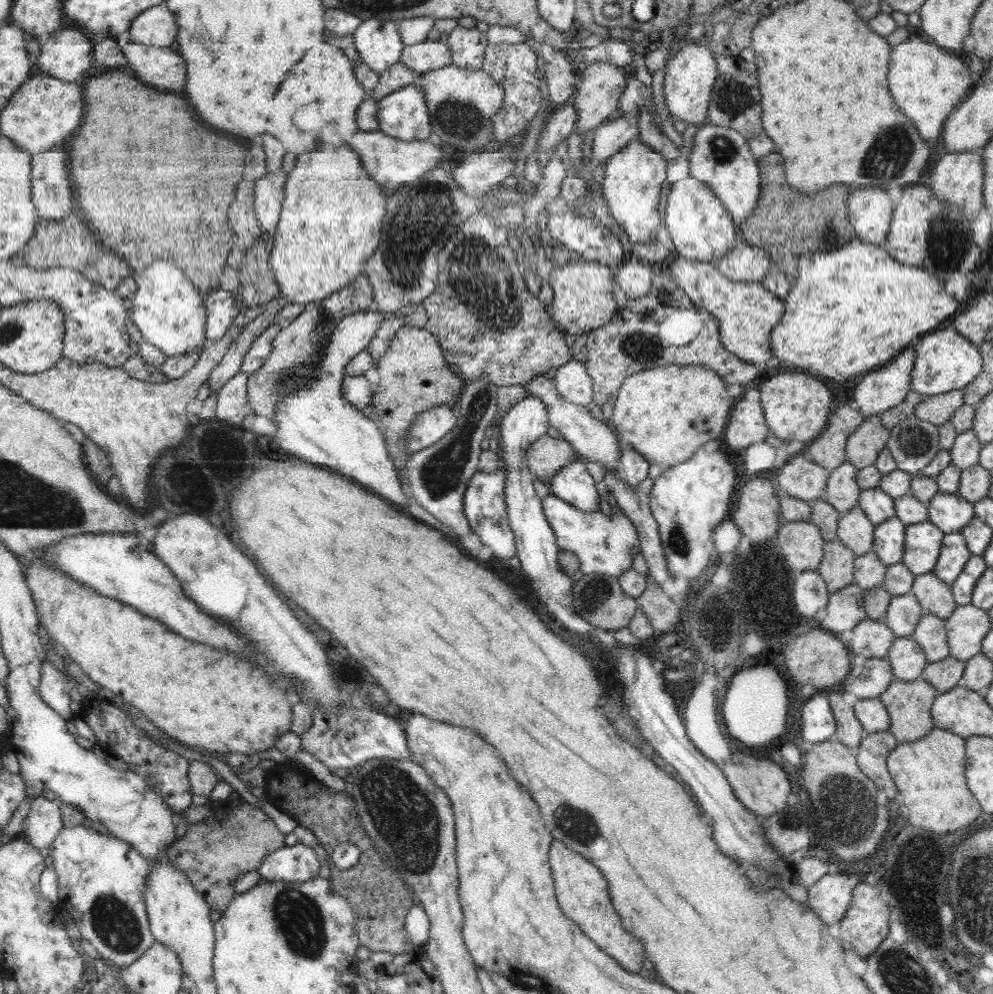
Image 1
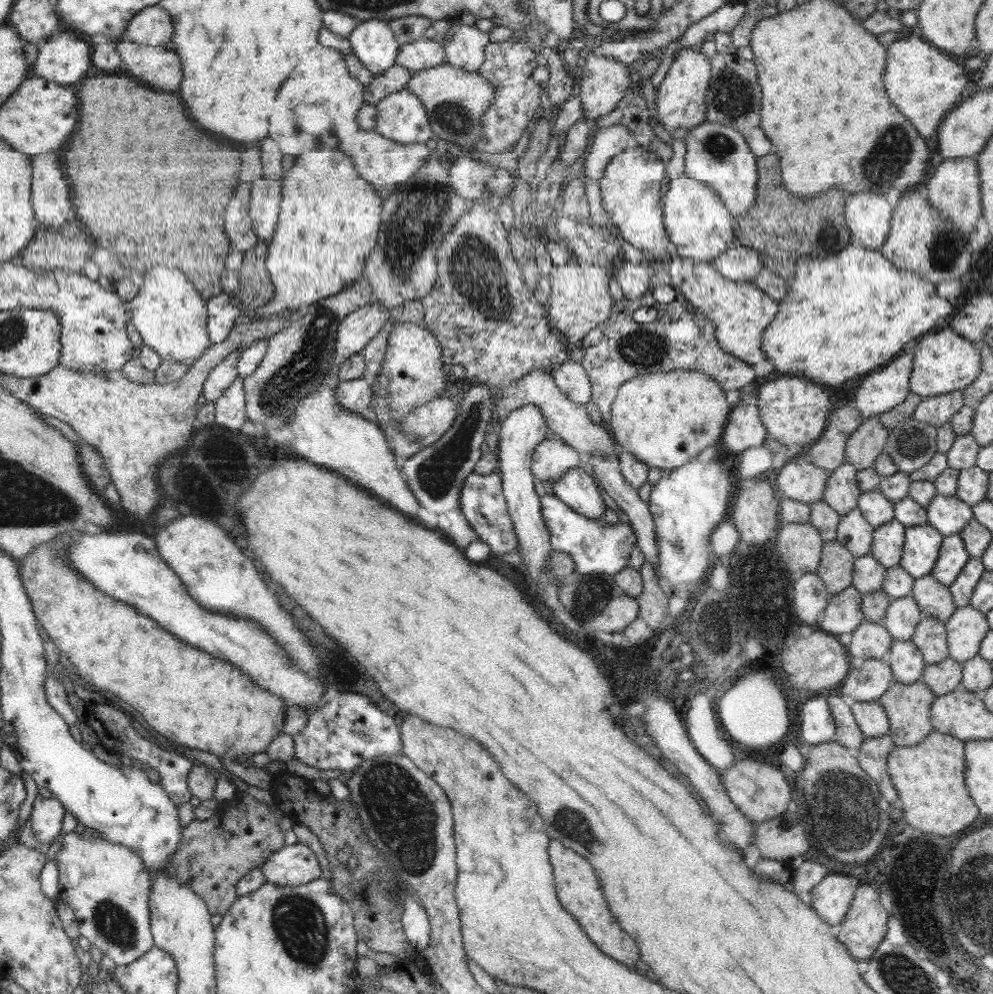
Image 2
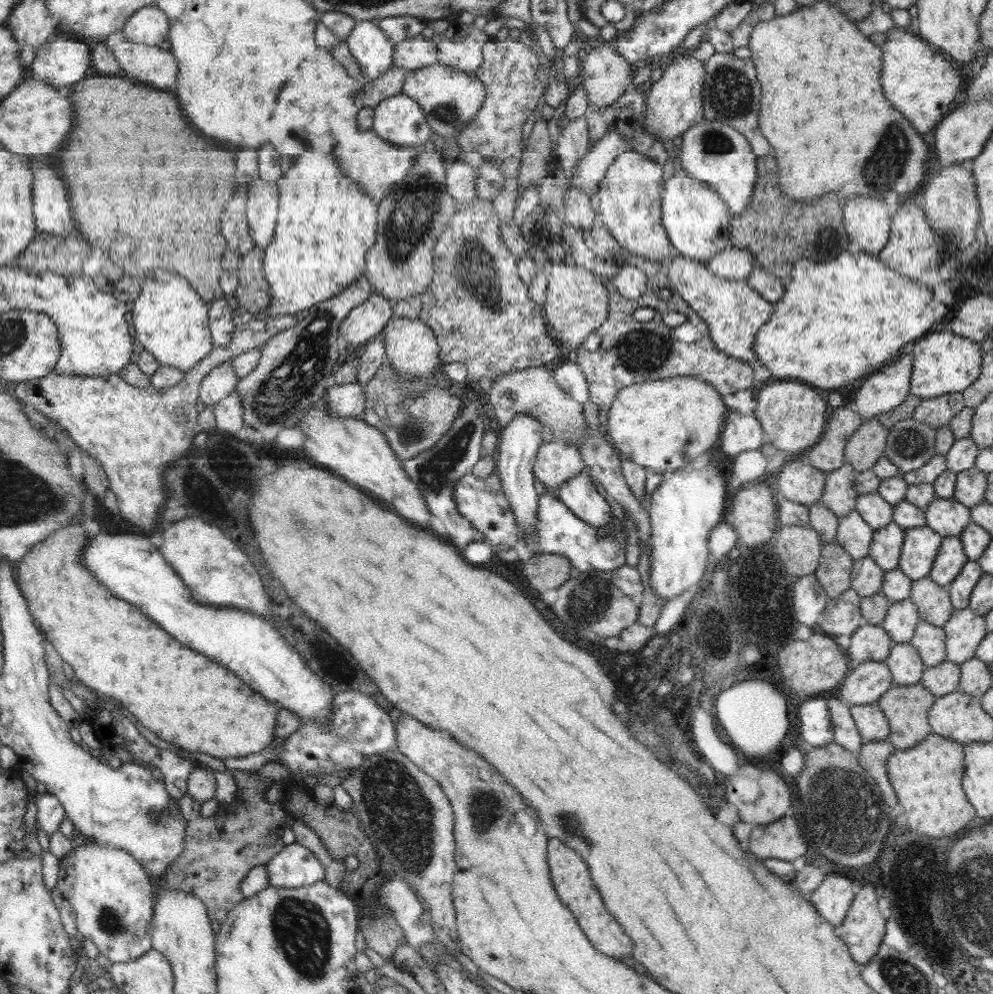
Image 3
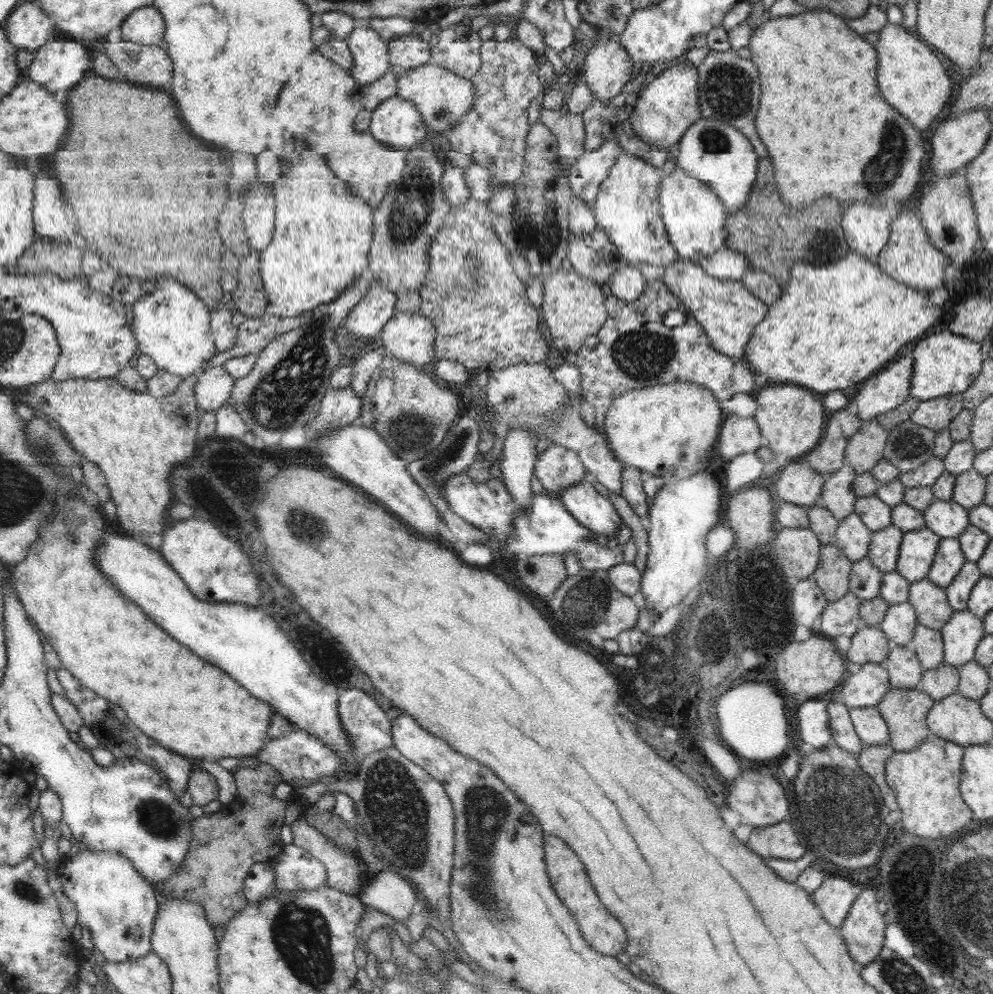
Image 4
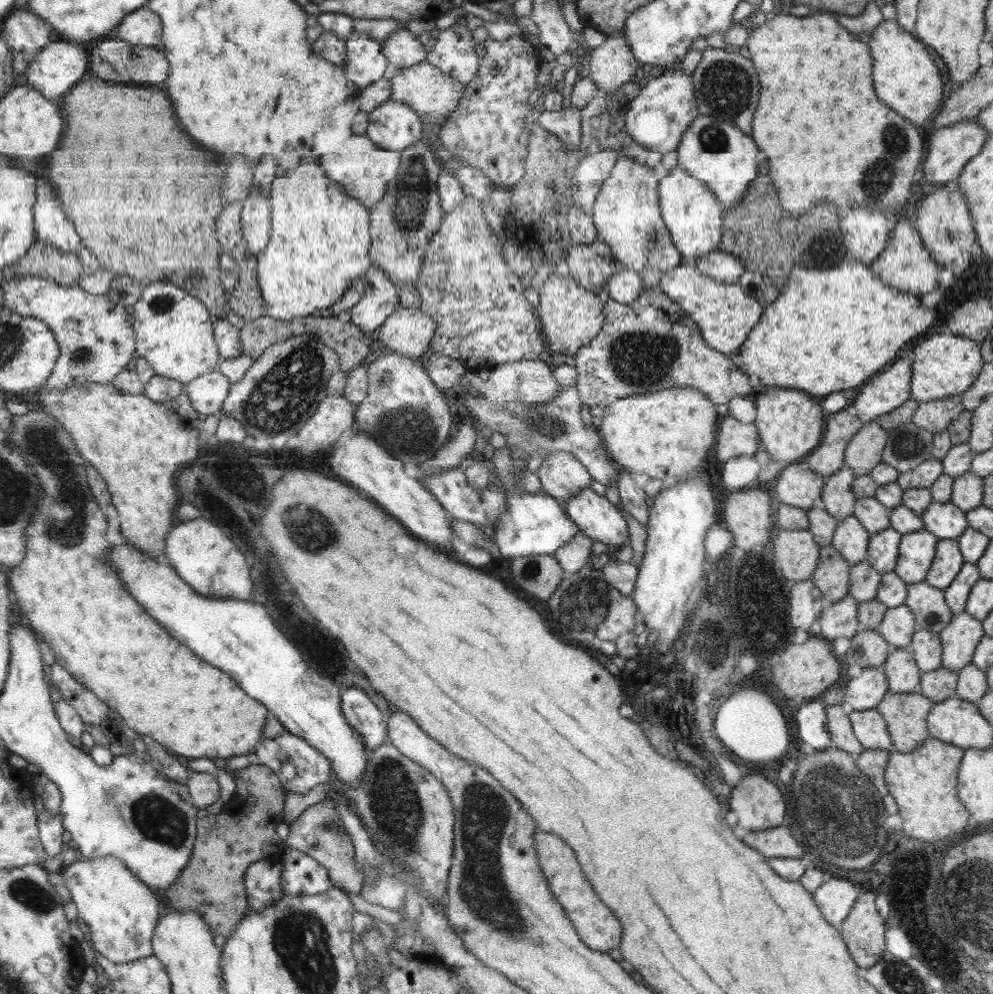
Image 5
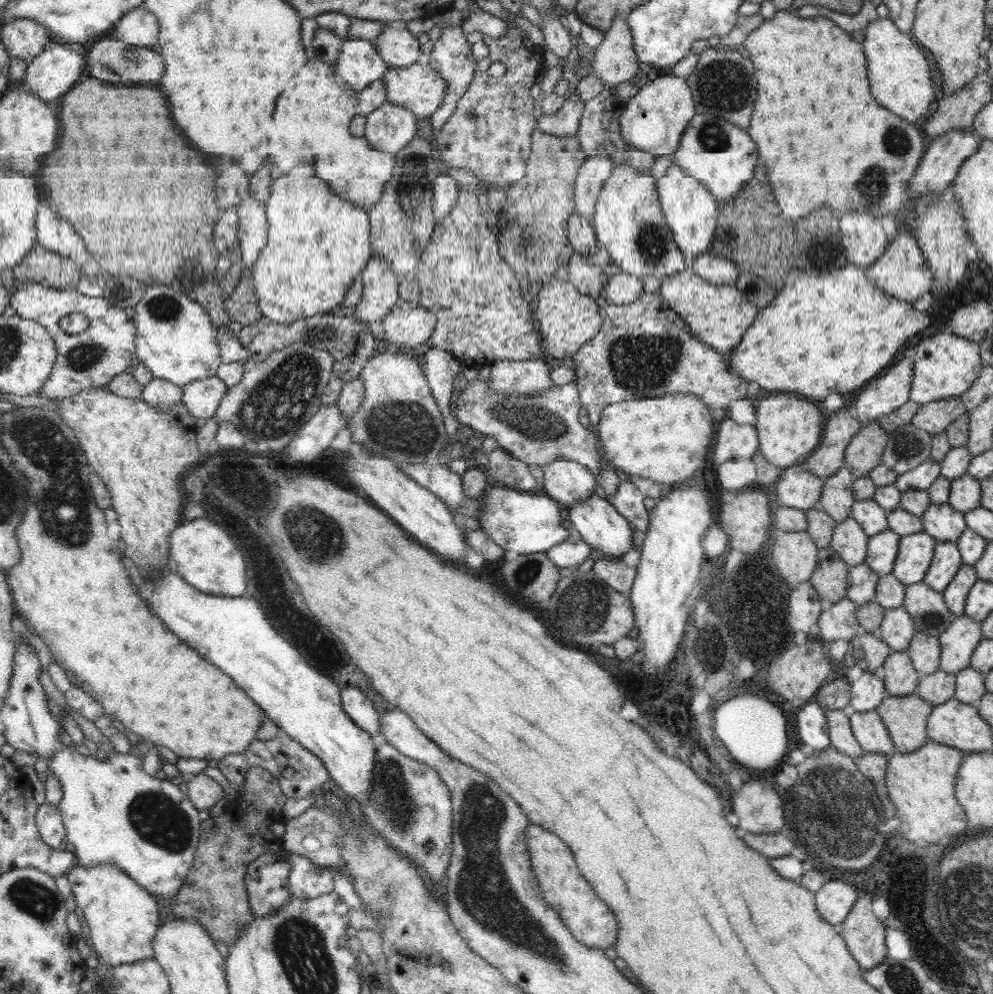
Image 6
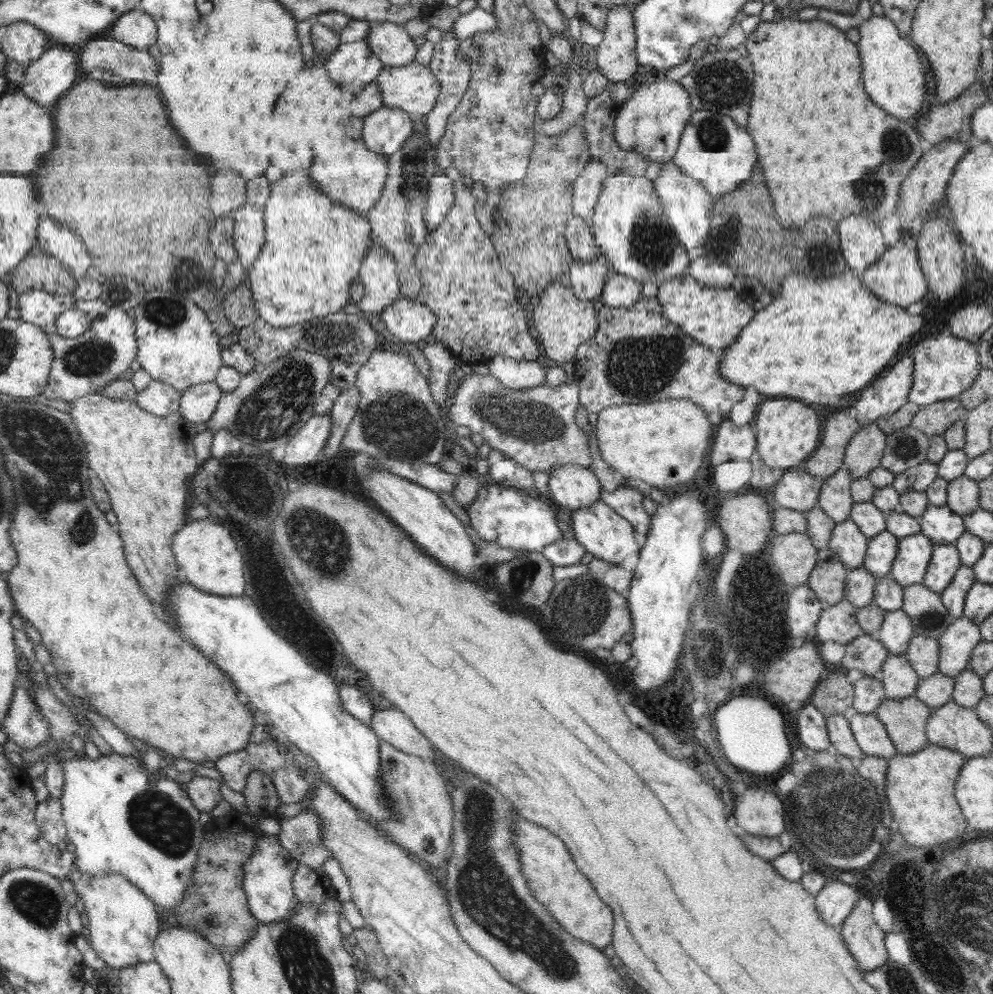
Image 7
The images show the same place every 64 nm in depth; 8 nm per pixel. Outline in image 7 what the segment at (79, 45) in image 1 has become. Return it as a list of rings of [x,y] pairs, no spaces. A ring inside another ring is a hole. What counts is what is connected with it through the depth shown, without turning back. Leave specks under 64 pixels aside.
[[[54,44],[47,48],[37,60],[26,67],[21,91],[34,99],[39,106],[48,106],[73,87],[79,70],[79,56],[74,54],[72,48]]]

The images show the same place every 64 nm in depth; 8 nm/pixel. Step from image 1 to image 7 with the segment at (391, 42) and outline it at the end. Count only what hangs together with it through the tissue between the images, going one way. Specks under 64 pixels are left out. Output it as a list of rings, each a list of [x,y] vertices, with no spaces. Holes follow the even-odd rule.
[[[366,40],[342,43],[325,61],[329,78],[350,93],[359,93],[376,81],[385,65],[368,47]]]

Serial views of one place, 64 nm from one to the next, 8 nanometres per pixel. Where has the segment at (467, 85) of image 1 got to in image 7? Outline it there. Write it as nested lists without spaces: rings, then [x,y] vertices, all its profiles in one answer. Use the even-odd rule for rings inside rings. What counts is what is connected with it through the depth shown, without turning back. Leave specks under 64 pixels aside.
[[[419,63],[385,67],[376,78],[384,107],[398,108],[414,117],[428,115],[435,107],[440,82],[430,68]]]

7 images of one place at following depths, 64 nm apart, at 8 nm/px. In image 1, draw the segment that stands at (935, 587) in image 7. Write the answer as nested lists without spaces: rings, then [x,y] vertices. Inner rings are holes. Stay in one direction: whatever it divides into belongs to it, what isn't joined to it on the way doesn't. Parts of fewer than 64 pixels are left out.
[[[959,532],[945,534],[940,557],[932,572],[946,584],[951,585],[972,556],[962,534]]]

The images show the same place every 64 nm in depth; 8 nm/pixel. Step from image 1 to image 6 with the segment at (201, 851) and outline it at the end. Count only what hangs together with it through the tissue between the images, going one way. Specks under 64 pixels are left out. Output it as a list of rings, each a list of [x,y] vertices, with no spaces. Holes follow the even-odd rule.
[[[250,767],[245,772],[236,797],[228,801],[224,813],[200,823],[200,841],[194,863],[178,893],[169,902],[174,917],[198,920],[214,942],[222,940],[228,946],[236,941],[240,929],[255,918],[248,902],[245,869],[250,861],[263,853],[282,849],[281,837],[276,836],[270,826],[285,821],[282,812],[287,799],[278,779],[270,771]]]

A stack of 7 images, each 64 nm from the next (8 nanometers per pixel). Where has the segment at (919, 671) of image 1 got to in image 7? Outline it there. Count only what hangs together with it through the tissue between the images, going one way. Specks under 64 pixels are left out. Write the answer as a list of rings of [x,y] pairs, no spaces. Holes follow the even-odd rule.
[[[889,654],[876,674],[888,699],[912,697],[920,678],[904,654]]]

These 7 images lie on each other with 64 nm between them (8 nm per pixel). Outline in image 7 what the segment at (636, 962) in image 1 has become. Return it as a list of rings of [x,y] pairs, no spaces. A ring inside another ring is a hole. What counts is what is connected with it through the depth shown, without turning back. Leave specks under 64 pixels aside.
[[[518,820],[514,842],[518,842],[518,859],[522,863],[522,875],[526,877],[528,886],[534,890],[536,898],[546,906],[546,910],[550,911],[562,928],[575,939],[591,944],[597,949],[603,950],[608,944],[612,944],[612,912],[596,896],[590,882],[578,872],[562,840],[558,840],[558,836],[554,836],[546,828],[530,824],[528,820]]]

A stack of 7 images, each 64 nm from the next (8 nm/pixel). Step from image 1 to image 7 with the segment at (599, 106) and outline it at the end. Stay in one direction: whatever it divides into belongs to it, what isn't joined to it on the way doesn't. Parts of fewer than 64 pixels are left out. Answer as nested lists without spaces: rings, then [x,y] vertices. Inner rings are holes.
[[[626,6],[610,8],[602,43],[596,48],[596,66],[610,85],[634,77],[639,63],[635,56],[636,32],[632,11]]]

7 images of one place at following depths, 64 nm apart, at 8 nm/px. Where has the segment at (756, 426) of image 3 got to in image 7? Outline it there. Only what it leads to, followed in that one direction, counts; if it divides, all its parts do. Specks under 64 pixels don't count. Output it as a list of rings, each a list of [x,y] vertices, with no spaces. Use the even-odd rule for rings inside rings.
[[[724,418],[715,429],[708,456],[714,466],[749,459],[756,450],[756,435],[752,425],[738,426]]]

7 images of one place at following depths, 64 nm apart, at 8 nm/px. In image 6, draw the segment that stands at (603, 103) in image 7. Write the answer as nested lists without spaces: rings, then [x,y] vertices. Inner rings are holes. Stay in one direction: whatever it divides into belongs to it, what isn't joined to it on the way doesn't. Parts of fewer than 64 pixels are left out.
[[[602,90],[600,94],[594,98],[587,100],[584,103],[583,114],[579,123],[579,130],[577,132],[578,140],[580,140],[580,150],[589,156],[608,155],[611,156],[614,164],[626,163],[634,167],[636,171],[641,173],[650,172],[654,162],[656,162],[656,155],[638,150],[637,148],[630,147],[620,133],[620,118],[623,114],[627,102],[622,101],[618,95],[612,90]]]

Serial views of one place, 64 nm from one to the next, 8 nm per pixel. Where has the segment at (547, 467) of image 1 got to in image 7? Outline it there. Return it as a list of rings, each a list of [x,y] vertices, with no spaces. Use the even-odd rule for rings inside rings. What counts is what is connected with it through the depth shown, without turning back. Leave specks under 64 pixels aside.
[[[578,464],[554,465],[548,475],[548,492],[558,506],[575,511],[600,499],[600,482],[589,469]]]

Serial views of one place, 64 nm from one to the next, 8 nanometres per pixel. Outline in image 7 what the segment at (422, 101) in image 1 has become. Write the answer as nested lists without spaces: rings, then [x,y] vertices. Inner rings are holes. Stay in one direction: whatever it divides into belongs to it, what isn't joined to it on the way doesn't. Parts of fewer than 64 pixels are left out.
[[[382,107],[363,118],[361,139],[370,151],[391,155],[398,152],[413,133],[414,116],[398,109]]]

